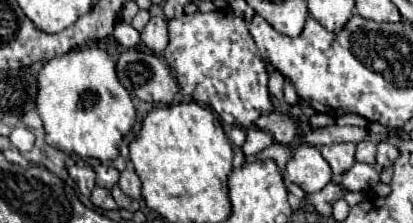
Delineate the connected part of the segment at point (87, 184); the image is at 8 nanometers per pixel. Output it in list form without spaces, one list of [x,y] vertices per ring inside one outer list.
[[[70,166],[70,168],[68,168],[68,174],[70,174],[70,178],[78,184],[80,194],[90,196],[90,192],[92,192],[92,188],[94,188],[94,178],[96,178],[94,170],[92,170],[90,166]]]

